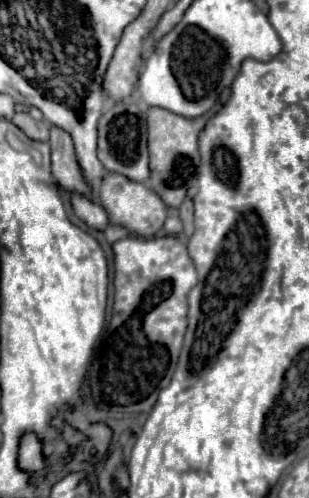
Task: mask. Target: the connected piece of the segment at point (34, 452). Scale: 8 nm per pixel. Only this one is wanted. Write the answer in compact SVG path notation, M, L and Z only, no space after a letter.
M26 434L20 442L20 456L18 464L24 470L34 472L34 482L42 476L44 472L44 456L42 456L42 444L34 434Z

